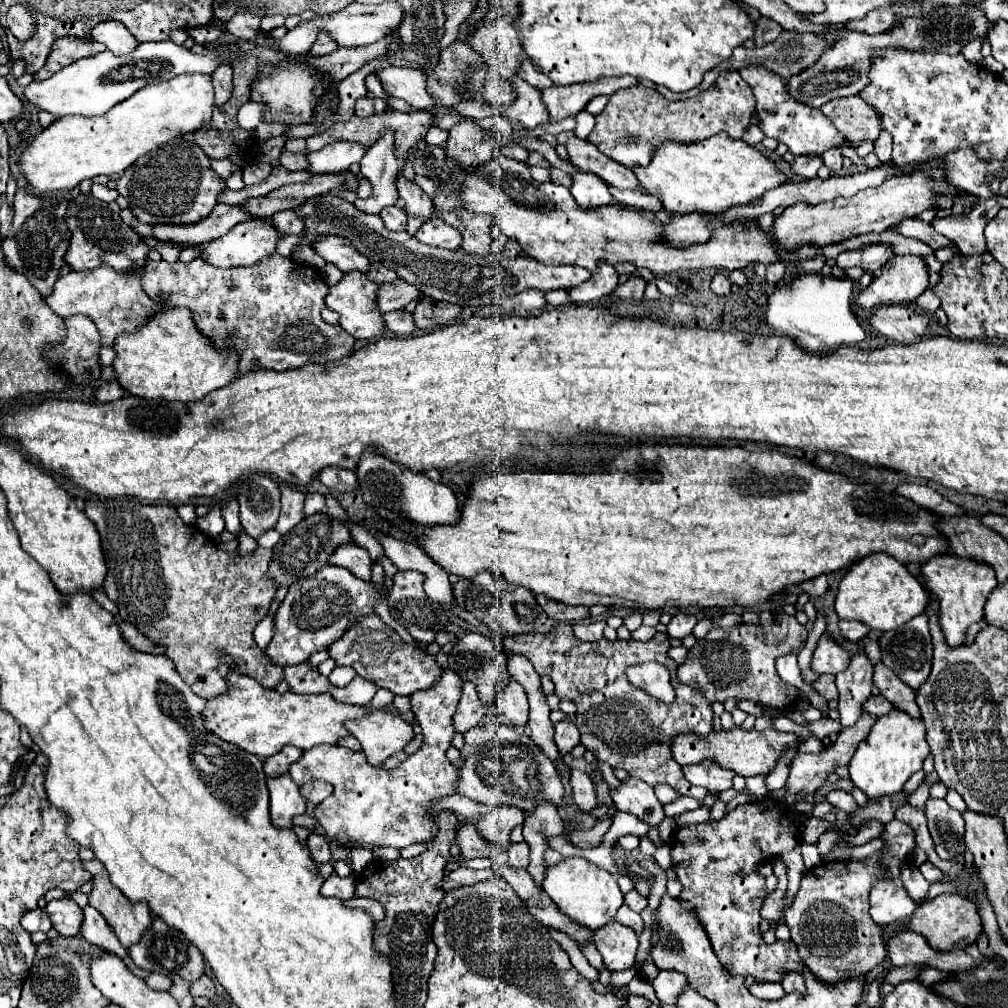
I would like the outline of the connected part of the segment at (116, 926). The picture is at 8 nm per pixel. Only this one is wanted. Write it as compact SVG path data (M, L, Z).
M93 858L89 862L83 862L83 868L89 870L91 876L93 876L93 880L91 880L93 882L93 890L89 894L89 904L103 914L103 918L107 920L107 924L115 930L119 942L125 948L129 948L131 944L135 944L135 940L139 938L139 934L145 932L145 928L149 928L149 924L151 924L151 914L149 914L147 902L131 902L131 900L127 900L125 894L117 886L111 884L105 866L97 858Z

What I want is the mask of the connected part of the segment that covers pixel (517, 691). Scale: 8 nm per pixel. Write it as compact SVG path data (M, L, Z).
M509 678L509 682L497 690L497 706L503 710L505 718L513 726L527 724L527 714L529 714L527 696L525 696L525 690L513 678Z

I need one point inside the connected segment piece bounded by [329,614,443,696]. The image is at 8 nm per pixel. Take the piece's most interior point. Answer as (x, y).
(377, 652)

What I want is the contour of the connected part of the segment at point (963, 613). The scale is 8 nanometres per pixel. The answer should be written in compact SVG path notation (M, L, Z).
M951 552L937 554L931 560L923 562L919 572L927 580L927 588L931 594L939 600L939 624L945 634L945 640L949 644L963 644L965 640L965 630L983 620L983 606L987 602L987 596L993 592L993 588L999 584L995 578L995 572L989 564L977 562L971 558L961 558Z

